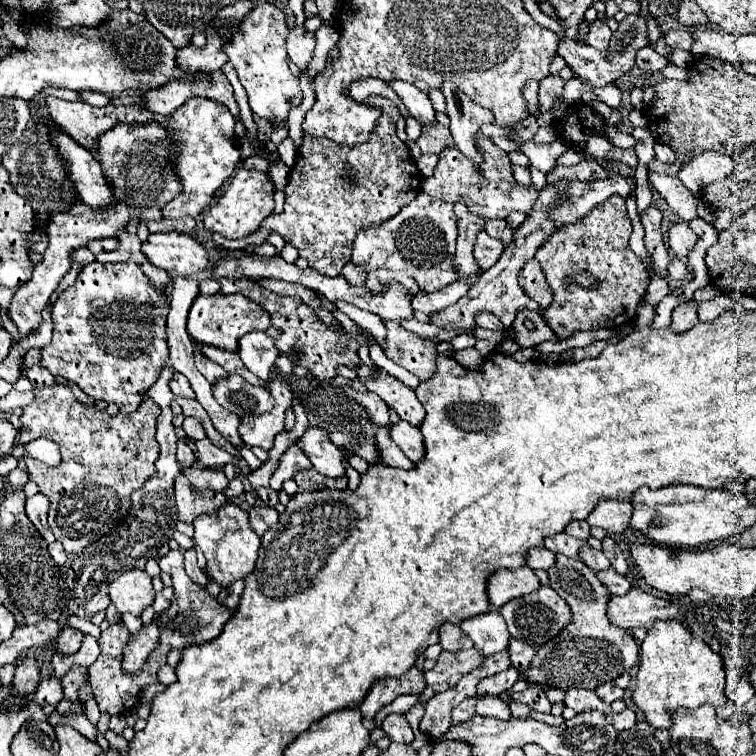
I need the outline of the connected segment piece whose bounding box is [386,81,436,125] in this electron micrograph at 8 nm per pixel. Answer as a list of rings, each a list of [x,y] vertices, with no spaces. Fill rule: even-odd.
[[[386,81],[392,89],[394,89],[394,93],[402,99],[402,103],[406,105],[406,109],[408,109],[408,113],[414,117],[414,119],[418,119],[422,125],[430,125],[430,123],[434,123],[436,121],[436,117],[434,117],[434,107],[432,107],[432,103],[430,103],[430,99],[428,99],[428,95],[424,93],[424,91],[420,91],[420,89],[416,89],[414,85],[410,85],[410,83],[406,83],[406,81]]]

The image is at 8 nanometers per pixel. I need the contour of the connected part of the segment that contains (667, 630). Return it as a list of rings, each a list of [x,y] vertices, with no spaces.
[[[656,621],[650,629],[646,639],[640,645],[640,669],[638,669],[638,683],[632,695],[632,701],[644,711],[648,723],[658,729],[664,727],[668,729],[672,725],[672,717],[668,713],[668,709],[676,711],[680,707],[698,707],[704,703],[714,705],[716,714],[723,719],[733,714],[734,705],[724,693],[724,661],[718,653],[714,653],[708,645],[704,645],[704,641],[700,641],[698,637],[692,637],[692,633],[688,633],[688,629],[680,623],[680,621]]]

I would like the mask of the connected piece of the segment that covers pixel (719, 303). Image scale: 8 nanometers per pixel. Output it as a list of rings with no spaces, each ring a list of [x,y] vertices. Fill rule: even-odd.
[[[718,295],[706,303],[700,303],[700,309],[698,309],[698,317],[700,321],[712,321],[716,319],[718,315],[722,315],[724,311],[733,309],[737,302],[734,301],[729,295]]]

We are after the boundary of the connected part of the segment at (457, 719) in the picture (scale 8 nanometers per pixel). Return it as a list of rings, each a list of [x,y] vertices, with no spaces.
[[[472,697],[464,699],[456,709],[452,709],[452,725],[470,721],[474,717],[474,707],[476,707],[476,699],[472,699]]]

